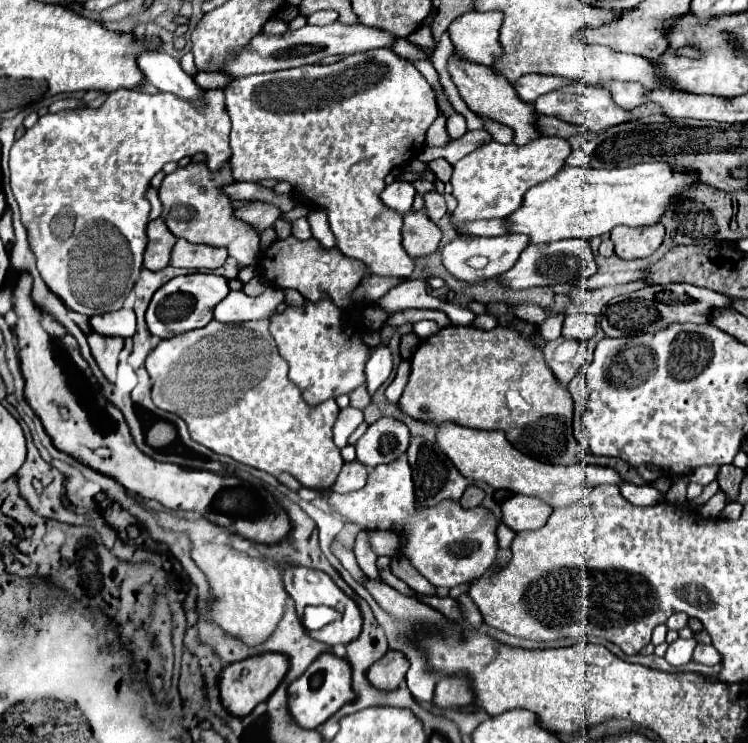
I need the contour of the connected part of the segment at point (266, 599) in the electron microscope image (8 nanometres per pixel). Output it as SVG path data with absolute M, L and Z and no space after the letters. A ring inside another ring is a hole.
M203 543L191 551L191 557L209 579L213 621L247 645L263 643L275 631L285 609L287 591L279 569L225 543Z

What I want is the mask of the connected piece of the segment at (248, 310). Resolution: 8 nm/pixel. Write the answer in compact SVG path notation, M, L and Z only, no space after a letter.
M267 287L265 293L249 297L243 291L231 291L217 307L215 319L221 323L243 323L253 319L269 319L283 301L283 289Z

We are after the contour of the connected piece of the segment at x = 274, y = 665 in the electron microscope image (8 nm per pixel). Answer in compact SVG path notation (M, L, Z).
M263 653L263 655L253 655L249 659L243 659L239 663L231 663L221 673L221 685L219 685L221 687L221 699L233 715L245 717L259 703L263 703L271 697L271 693L283 681L287 671L289 671L289 659L283 653Z

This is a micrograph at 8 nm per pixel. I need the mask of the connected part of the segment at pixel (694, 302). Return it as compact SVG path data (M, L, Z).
M669 283L643 287L633 293L613 297L601 311L601 329L607 337L633 337L643 333L657 333L673 323L711 323L711 315L717 309L731 309L731 299L711 289L701 289L687 283Z

